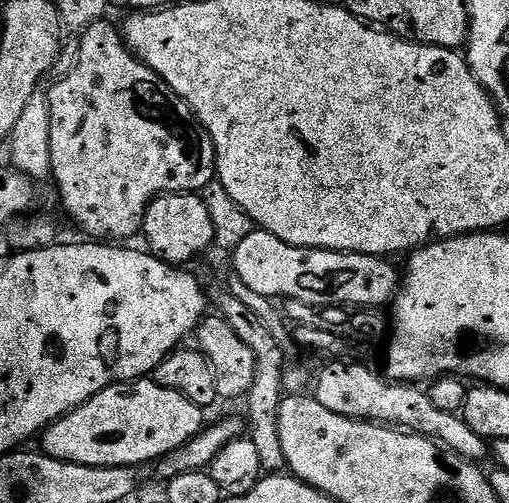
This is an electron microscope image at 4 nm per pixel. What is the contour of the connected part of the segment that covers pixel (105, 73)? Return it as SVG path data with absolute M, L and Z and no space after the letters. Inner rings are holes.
M107 22L94 24L86 32L81 33L78 40L78 61L69 69L70 72L63 80L55 82L48 88L48 99L50 101L50 113L52 114L52 126L50 127L50 145L52 146L52 166L49 175L54 176L54 184L58 187L58 196L62 199L62 208L87 232L87 237L97 238L102 242L126 242L129 236L138 236L142 230L142 223L146 217L146 211L151 202L158 196L164 196L172 192L185 192L187 194L201 193L207 188L210 181L215 179L216 165L214 162L214 143L210 140L205 128L199 124L198 119L190 107L181 100L145 62L138 59L126 45L123 33L118 32Z

